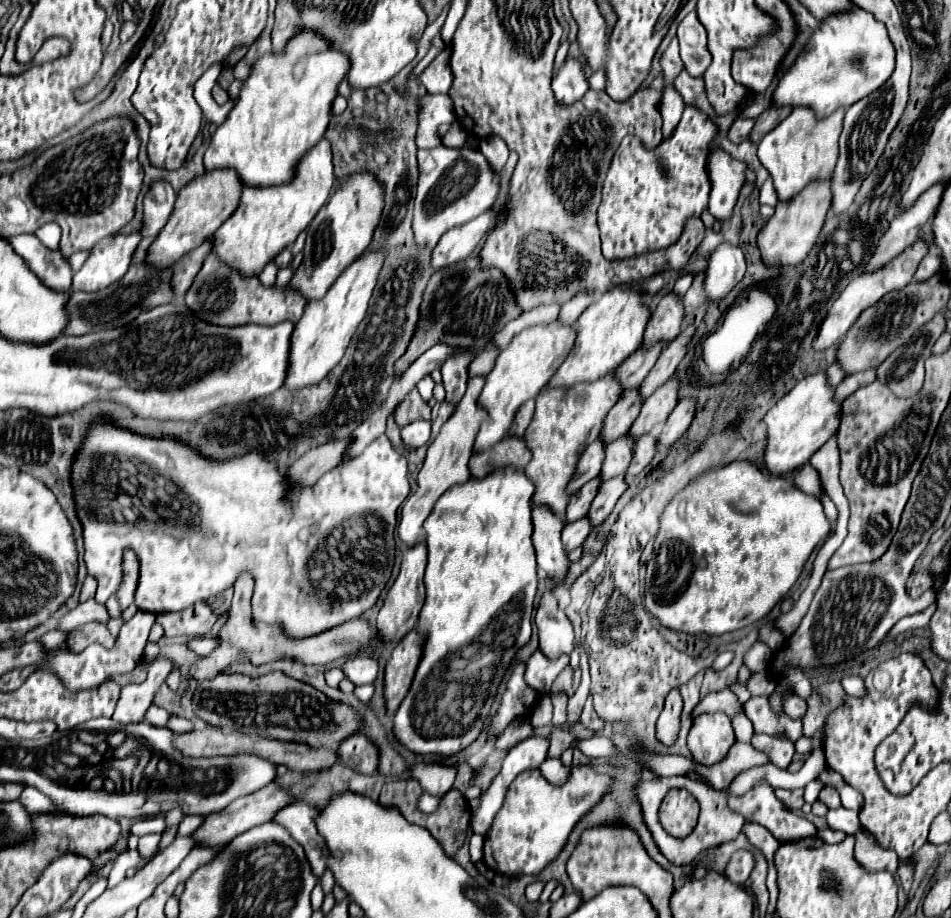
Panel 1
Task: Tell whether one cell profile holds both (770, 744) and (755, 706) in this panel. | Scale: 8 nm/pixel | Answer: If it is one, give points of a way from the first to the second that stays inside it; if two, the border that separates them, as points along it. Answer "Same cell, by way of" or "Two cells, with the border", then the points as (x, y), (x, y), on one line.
Two cells, with the border (755, 733), (768, 735), (785, 735), (787, 736), (787, 738), (789, 738), (789, 740), (795, 742)

